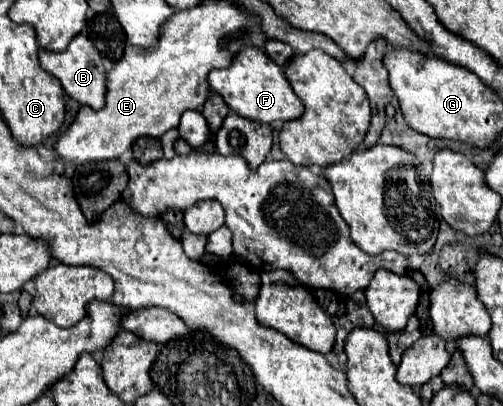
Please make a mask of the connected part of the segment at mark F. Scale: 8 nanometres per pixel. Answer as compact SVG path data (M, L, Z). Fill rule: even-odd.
M244 48L226 70L212 70L208 76L210 88L218 92L226 104L242 118L272 124L276 120L290 122L304 112L302 100L294 94L290 82L284 76L284 68L274 64L260 48Z

